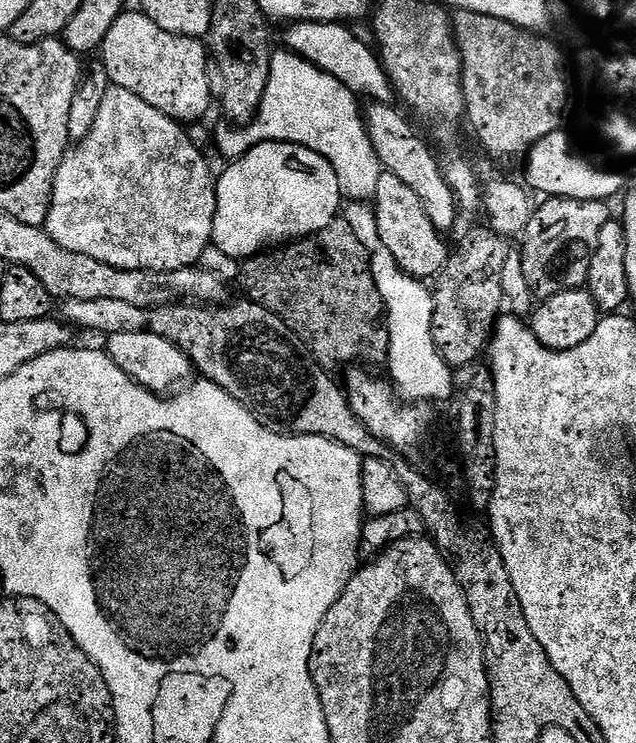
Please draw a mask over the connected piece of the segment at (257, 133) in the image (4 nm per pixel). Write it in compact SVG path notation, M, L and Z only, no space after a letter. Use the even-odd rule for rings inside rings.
M287 50L273 51L270 82L266 82L266 94L262 98L262 106L256 117L243 126L233 126L227 122L221 125L216 132L216 148L225 156L225 161L235 162L260 144L301 144L304 148L314 150L314 154L322 154L322 158L326 158L326 162L334 166L334 174L338 174L341 197L349 201L365 202L375 197L382 169L378 154L374 154L368 138L368 127L364 125L361 101L349 88L342 86L338 78L318 70L318 66L302 59L298 54Z

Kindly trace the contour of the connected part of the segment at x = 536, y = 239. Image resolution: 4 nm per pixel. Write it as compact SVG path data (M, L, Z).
M549 197L533 211L520 240L526 283L535 301L548 300L563 291L583 289L588 283L590 258L602 226L610 219L609 205L602 200L566 200Z

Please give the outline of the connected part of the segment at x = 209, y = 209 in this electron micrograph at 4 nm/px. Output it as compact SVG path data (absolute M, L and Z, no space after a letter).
M110 86L106 90L106 99L98 110L98 118L90 129L90 134L82 138L75 146L69 147L64 153L64 160L58 166L58 174L52 187L52 205L48 211L46 231L58 242L58 246L66 246L66 250L74 250L74 254L86 254L90 258L98 258L98 262L106 262L106 266L114 266L122 270L150 270L151 272L169 272L191 268L199 261L200 255L212 244L212 231L216 217L216 185L214 172L208 165L201 149L193 142L187 131L183 132L181 125L170 119L162 110L154 110L150 102L142 102L138 94L130 94L130 90L122 90Z

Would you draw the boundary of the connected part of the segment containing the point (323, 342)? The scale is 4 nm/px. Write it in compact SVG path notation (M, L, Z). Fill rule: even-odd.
M343 218L332 220L330 226L322 226L322 230L314 234L249 256L243 261L238 284L244 287L243 295L247 299L270 310L300 339L301 344L308 349L308 355L321 368L343 369L359 364L376 366L372 364L383 365L387 361L390 334L382 296L371 273L371 258L361 242L358 242L353 227Z

